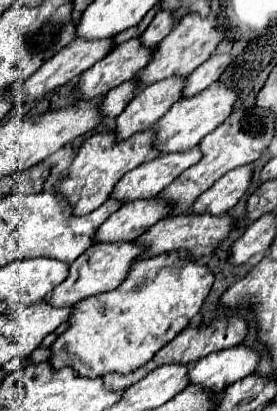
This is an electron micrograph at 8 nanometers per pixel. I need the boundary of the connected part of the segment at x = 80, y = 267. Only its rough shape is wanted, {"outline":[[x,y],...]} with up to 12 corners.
{"outline":[[137,242],[93,244],[51,292],[75,306],[115,290],[147,250]]}

